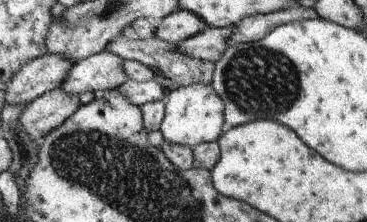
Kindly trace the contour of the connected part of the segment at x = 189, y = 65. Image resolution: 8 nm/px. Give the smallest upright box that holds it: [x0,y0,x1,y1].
[105,34,216,87]

